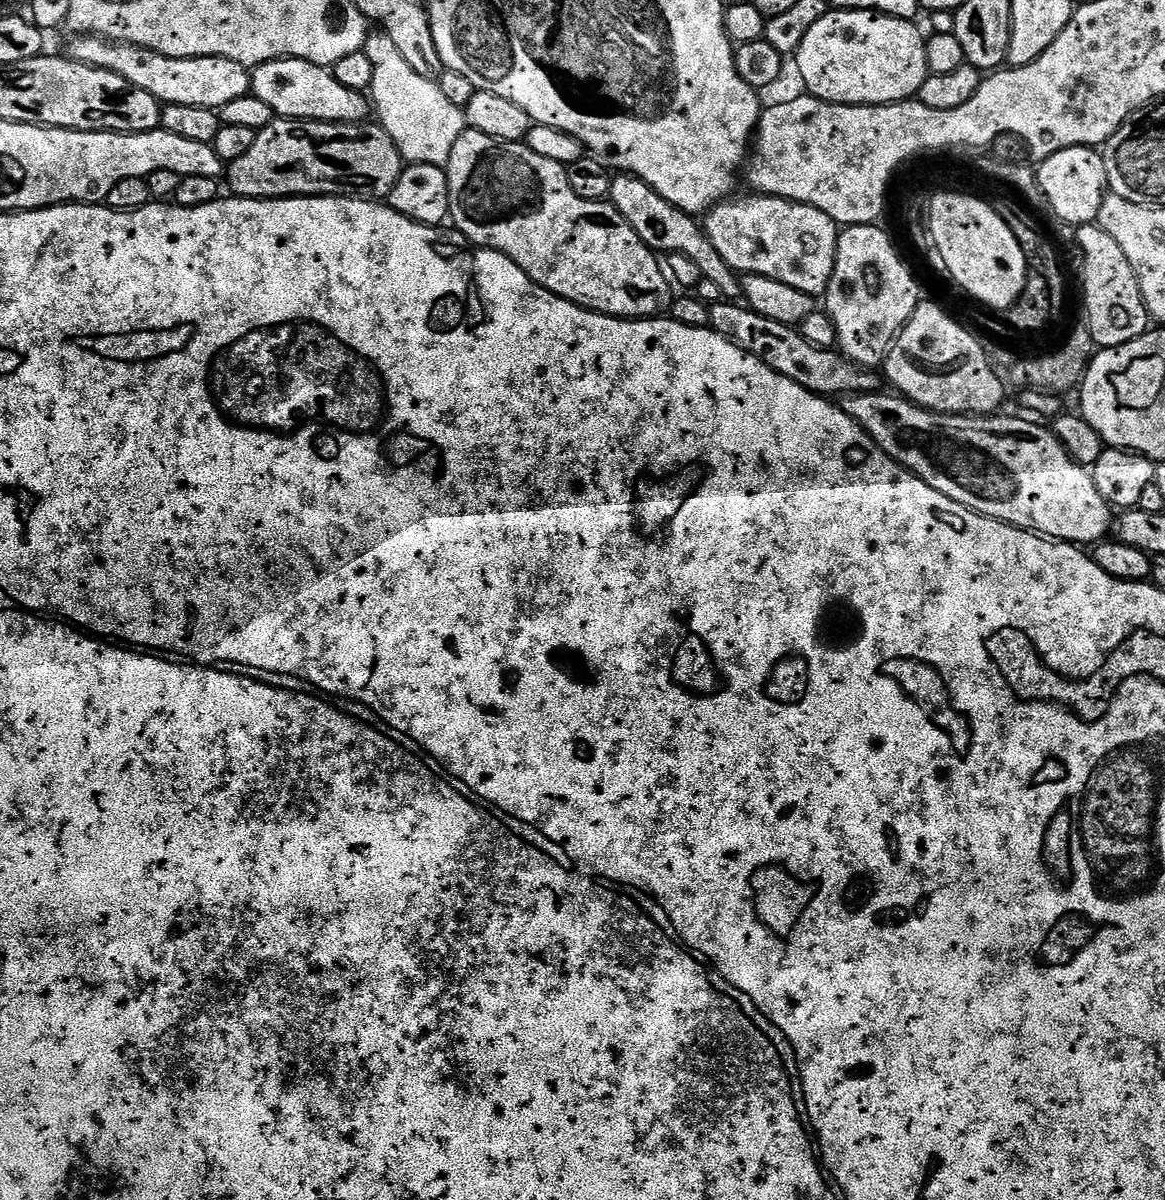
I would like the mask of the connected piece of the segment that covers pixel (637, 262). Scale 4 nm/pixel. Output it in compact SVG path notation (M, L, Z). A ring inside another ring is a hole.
M465 130L454 142L446 171L448 174L448 197L450 198L450 206L448 207L450 220L455 231L460 232L469 245L492 248L495 252L509 256L538 286L550 290L554 295L561 296L564 300L569 300L572 304L577 304L580 308L589 312L602 312L609 318L656 318L663 313L660 312L663 308L665 311L671 305L674 299L673 285L670 283L661 261L660 264L656 261L659 260L657 253L645 246L642 238L638 238L638 234L630 226L630 222L626 222L626 218L622 218L620 211L611 202L578 198L578 194L574 194L574 190L570 190L568 170L565 165L550 162L550 158L542 158L542 154L534 154L534 150L530 150L527 143L499 140L498 138L490 138L490 134Z

